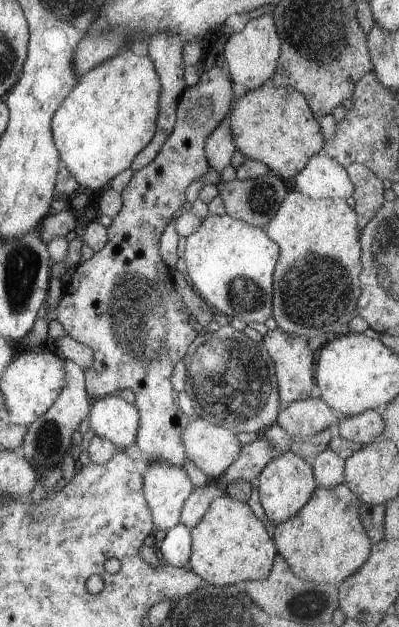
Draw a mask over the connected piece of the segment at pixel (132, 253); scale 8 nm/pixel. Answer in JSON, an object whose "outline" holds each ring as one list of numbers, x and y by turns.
{"outline":[[212,67,199,76,199,82,195,86,186,87,177,104,174,130,157,157,149,165,138,169,121,192,123,205,107,228,106,244,92,258,75,266,69,282,64,283,62,299,57,309,57,320,68,332,68,336,89,346,94,352,93,363,83,369,85,389,91,400,114,395,124,388,130,388,134,392,134,405,139,410,135,444,141,449,143,466,157,460,183,466,186,461,185,444,181,436,190,418,180,410,171,374,176,364,186,356,190,344,199,333,194,330,190,320,196,321,195,317,186,310,182,296,175,289,173,273,160,256,159,242,166,225,174,220,174,214,187,202,184,195,186,187,208,172,205,144,210,134,224,120,228,120,230,104,234,98,233,85,225,67]]}

